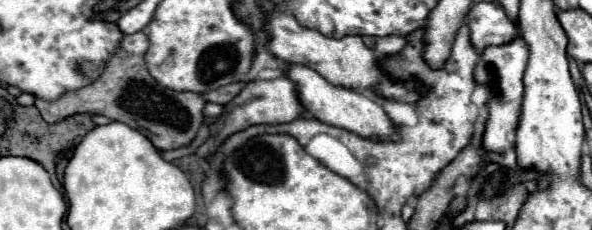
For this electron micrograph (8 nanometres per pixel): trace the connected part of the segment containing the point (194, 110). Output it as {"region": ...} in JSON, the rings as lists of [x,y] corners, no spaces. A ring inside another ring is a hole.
{"region":[[[145,33],[125,35],[119,51],[109,59],[101,79],[79,91],[65,93],[57,101],[35,99],[35,107],[47,123],[59,123],[61,119],[67,119],[75,113],[99,113],[141,131],[161,151],[173,151],[189,145],[205,123],[203,109],[207,101],[203,99],[203,95],[193,95],[189,91],[169,91],[167,87],[161,87],[145,67],[147,47],[149,39]]]}

